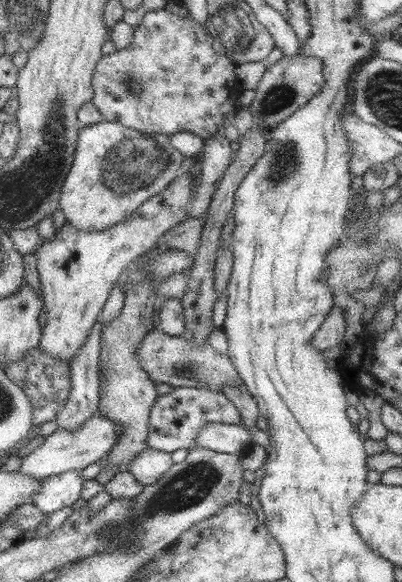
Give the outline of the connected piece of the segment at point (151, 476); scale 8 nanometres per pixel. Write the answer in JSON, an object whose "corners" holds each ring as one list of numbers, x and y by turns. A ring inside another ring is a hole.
{"corners":[[145,448,138,453,128,465,134,478,144,486,153,485,170,468,173,467,171,453]]}

